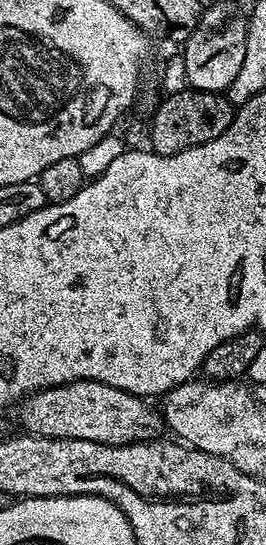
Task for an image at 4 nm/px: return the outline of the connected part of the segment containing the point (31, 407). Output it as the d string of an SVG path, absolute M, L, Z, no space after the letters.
M74 379L71 383L62 383L56 387L44 387L41 391L34 391L18 404L19 423L28 435L40 435L46 439L80 439L120 447L130 443L149 443L164 434L165 424L163 416L158 410L150 407L150 402L144 401L138 395L130 395L116 387L98 383L92 379Z

